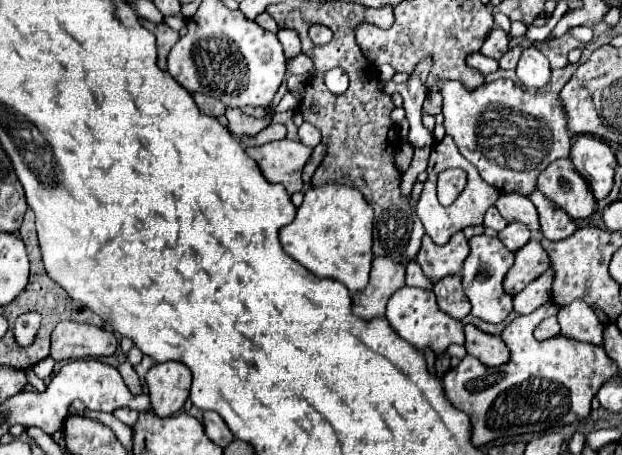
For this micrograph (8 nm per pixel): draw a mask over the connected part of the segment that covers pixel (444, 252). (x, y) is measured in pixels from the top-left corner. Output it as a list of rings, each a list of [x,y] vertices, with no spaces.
[[[462,231],[452,235],[446,245],[436,245],[428,235],[424,235],[416,261],[422,267],[424,275],[432,283],[436,283],[438,279],[442,279],[446,275],[460,273],[468,251],[470,251],[470,247],[468,247],[468,241]]]

